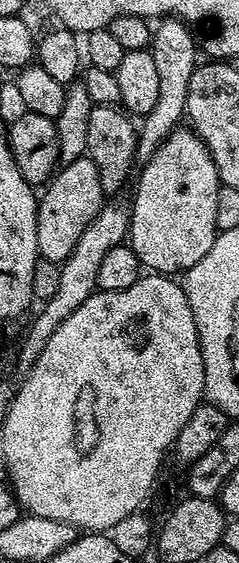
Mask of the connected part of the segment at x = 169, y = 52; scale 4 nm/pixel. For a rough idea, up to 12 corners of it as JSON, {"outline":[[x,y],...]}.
{"outline":[[155,25],[154,110],[138,124],[136,158],[148,161],[186,116],[198,66],[193,29]]}

